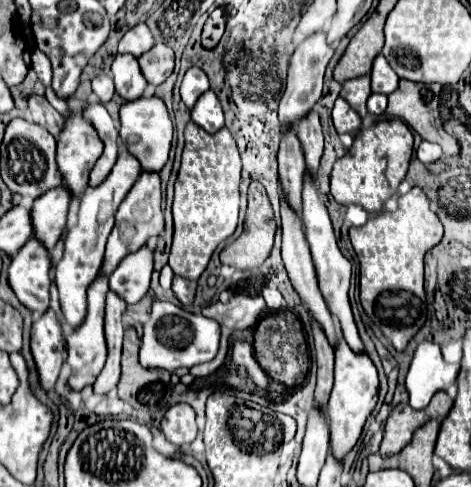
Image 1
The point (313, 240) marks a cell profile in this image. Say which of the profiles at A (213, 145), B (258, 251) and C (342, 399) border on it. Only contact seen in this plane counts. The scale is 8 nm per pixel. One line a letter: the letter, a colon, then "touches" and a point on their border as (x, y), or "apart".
A: apart
B: apart
C: touches (350, 346)

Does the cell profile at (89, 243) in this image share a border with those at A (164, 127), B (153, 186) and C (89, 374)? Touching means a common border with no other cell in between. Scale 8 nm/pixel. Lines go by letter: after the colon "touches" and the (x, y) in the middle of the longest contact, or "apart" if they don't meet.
A: touches (132, 155)
B: touches (114, 220)
C: touches (86, 302)

